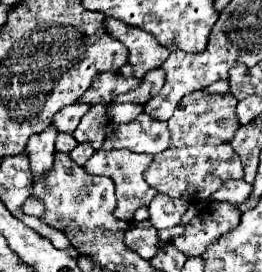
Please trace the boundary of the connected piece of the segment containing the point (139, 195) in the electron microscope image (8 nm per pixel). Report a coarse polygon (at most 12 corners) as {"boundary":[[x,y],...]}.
{"boundary":[[98,150],[88,174],[116,184],[116,218],[132,220],[156,190],[144,180],[150,154]]}

